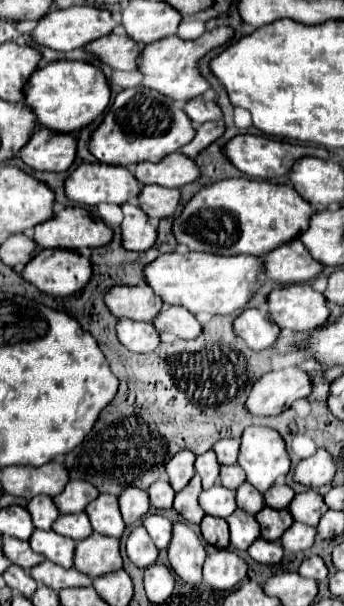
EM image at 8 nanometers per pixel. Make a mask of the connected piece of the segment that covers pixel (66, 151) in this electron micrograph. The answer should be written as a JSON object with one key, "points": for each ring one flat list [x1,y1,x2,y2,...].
{"points":[[41,127,21,149,19,157,37,171,67,171,77,155,77,135,49,131]]}

